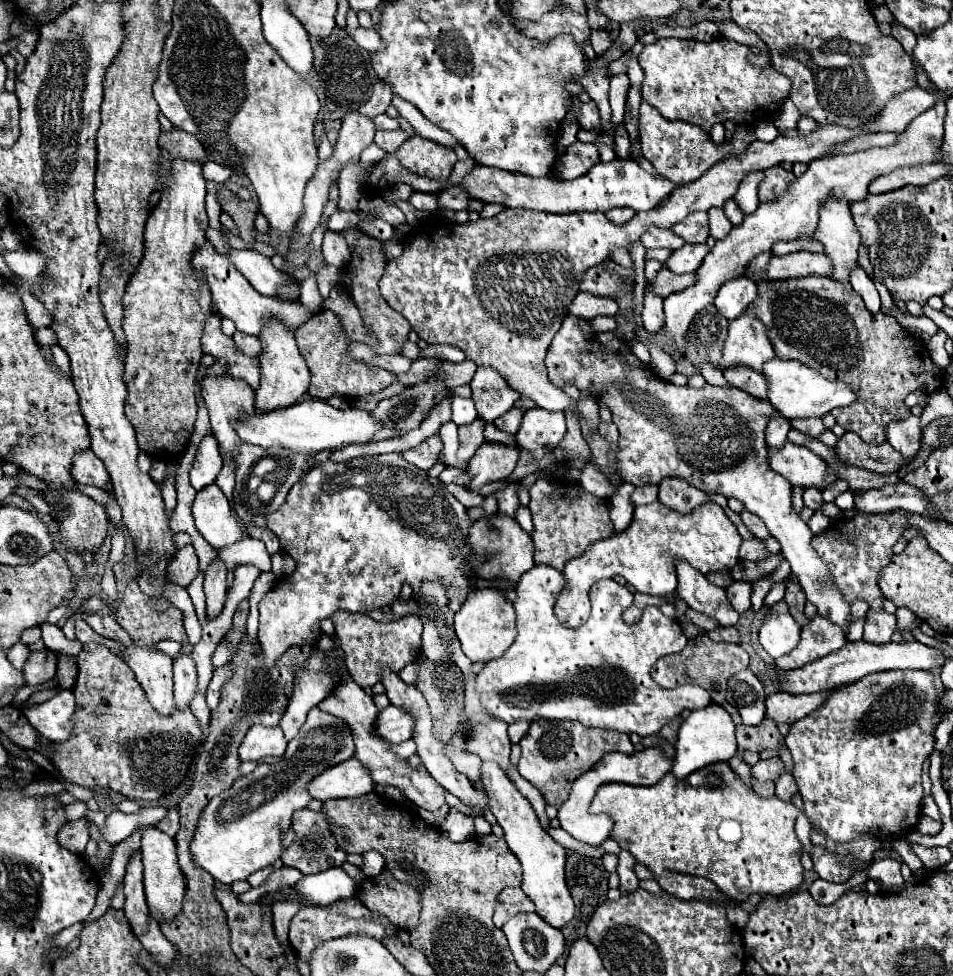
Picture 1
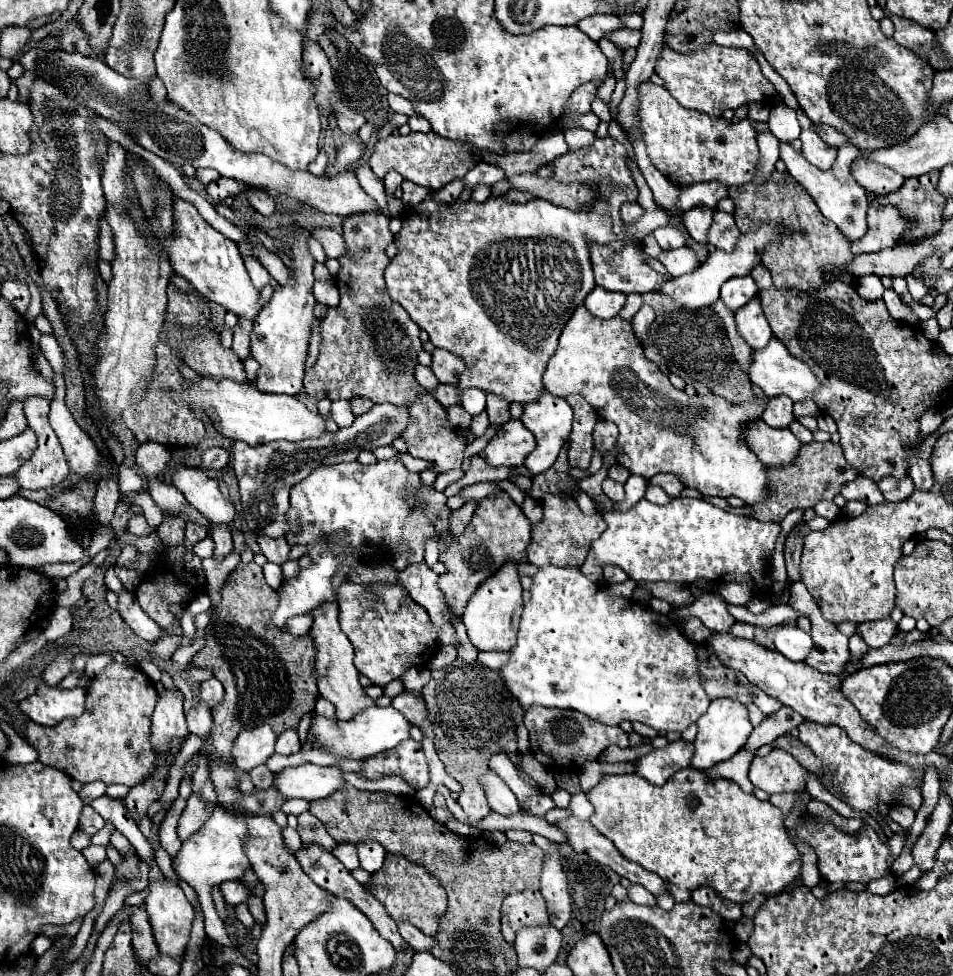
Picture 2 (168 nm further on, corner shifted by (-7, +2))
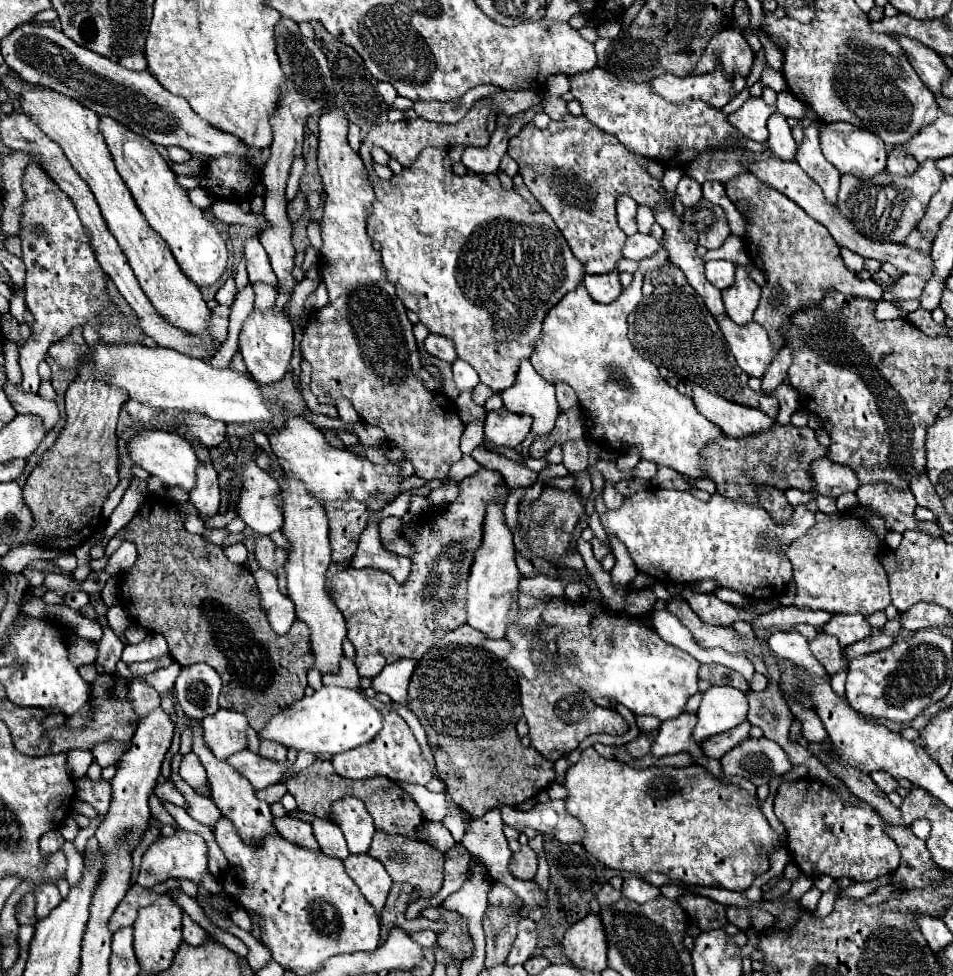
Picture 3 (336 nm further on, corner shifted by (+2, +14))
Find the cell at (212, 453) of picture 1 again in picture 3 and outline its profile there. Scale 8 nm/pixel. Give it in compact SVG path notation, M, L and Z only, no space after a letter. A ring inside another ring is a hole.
M185 414L183 422L191 430L191 434L197 436L201 440L201 444L207 448L215 448L225 440L225 424L223 422L207 420L207 416L199 416L199 414Z

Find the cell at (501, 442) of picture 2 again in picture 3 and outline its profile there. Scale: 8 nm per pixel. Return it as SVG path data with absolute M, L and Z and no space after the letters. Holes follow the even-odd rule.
M505 408L487 412L485 418L485 438L495 446L515 448L519 446L531 430L531 416L511 414Z

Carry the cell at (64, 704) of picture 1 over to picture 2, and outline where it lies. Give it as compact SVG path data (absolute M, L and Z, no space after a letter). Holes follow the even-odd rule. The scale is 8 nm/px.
M40 680L36 692L22 700L18 708L36 724L56 726L64 718L80 716L86 710L84 700L84 688L64 690L60 686L48 686L44 680Z

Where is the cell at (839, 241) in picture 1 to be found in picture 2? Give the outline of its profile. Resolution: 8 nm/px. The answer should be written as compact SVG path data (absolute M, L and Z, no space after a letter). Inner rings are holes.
M780 142L780 158L786 164L788 174L804 186L804 190L814 198L814 202L818 204L820 212L832 220L838 230L850 240L860 240L866 232L866 208L868 208L868 200L866 200L866 190L860 188L860 184L856 184L856 180L852 180L848 166L852 164L852 160L860 154L860 150L852 144L842 144L838 148L838 158L834 162L834 166L830 170L820 170L820 168L812 168L812 164L808 164L808 160L804 158L802 152L794 150L788 142Z

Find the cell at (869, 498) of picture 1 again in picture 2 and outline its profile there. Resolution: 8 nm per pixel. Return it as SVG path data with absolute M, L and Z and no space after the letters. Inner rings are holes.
M858 476L856 480L844 484L844 488L840 488L840 494L844 496L844 500L860 500L864 504L882 504L882 492L878 490L876 482Z

